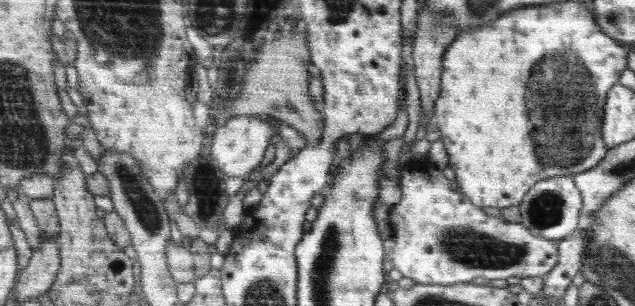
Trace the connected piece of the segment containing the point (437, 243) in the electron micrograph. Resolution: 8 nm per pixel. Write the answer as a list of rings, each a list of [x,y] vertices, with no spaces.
[[[404,166],[400,176],[399,185],[402,193],[401,202],[390,208],[388,216],[389,222],[394,229],[393,239],[395,241],[395,247],[387,252],[389,257],[387,257],[386,260],[391,260],[391,268],[395,268],[395,270],[401,272],[401,276],[411,278],[411,280],[417,284],[455,285],[457,283],[470,283],[471,280],[477,280],[477,278],[485,278],[485,280],[501,280],[501,278],[507,279],[510,276],[517,276],[521,279],[532,276],[545,277],[556,268],[557,264],[559,264],[560,257],[558,242],[543,238],[540,235],[534,235],[528,227],[521,223],[510,223],[501,217],[498,218],[485,214],[483,209],[477,208],[475,204],[468,200],[465,194],[462,194],[462,192],[455,192],[455,190],[451,188],[451,180],[447,180],[447,176],[443,176],[443,174],[439,172],[439,169],[431,172],[431,170],[421,170],[421,168],[411,168],[411,170],[409,170]]]

